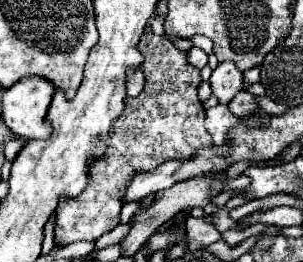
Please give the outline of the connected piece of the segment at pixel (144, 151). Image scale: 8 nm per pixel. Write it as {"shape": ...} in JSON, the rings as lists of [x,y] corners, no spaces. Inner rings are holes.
{"shape":[[[144,33],[140,37],[140,51],[144,55],[144,89],[138,97],[126,97],[124,111],[114,123],[106,157],[90,167],[88,187],[78,197],[62,197],[58,203],[54,245],[100,239],[118,225],[123,207],[120,191],[126,189],[136,171],[152,171],[166,161],[188,161],[198,149],[214,145],[204,127],[206,109],[198,99],[198,85],[202,81],[200,71],[188,65],[186,55],[178,51],[166,35],[158,37],[154,33]]]}

